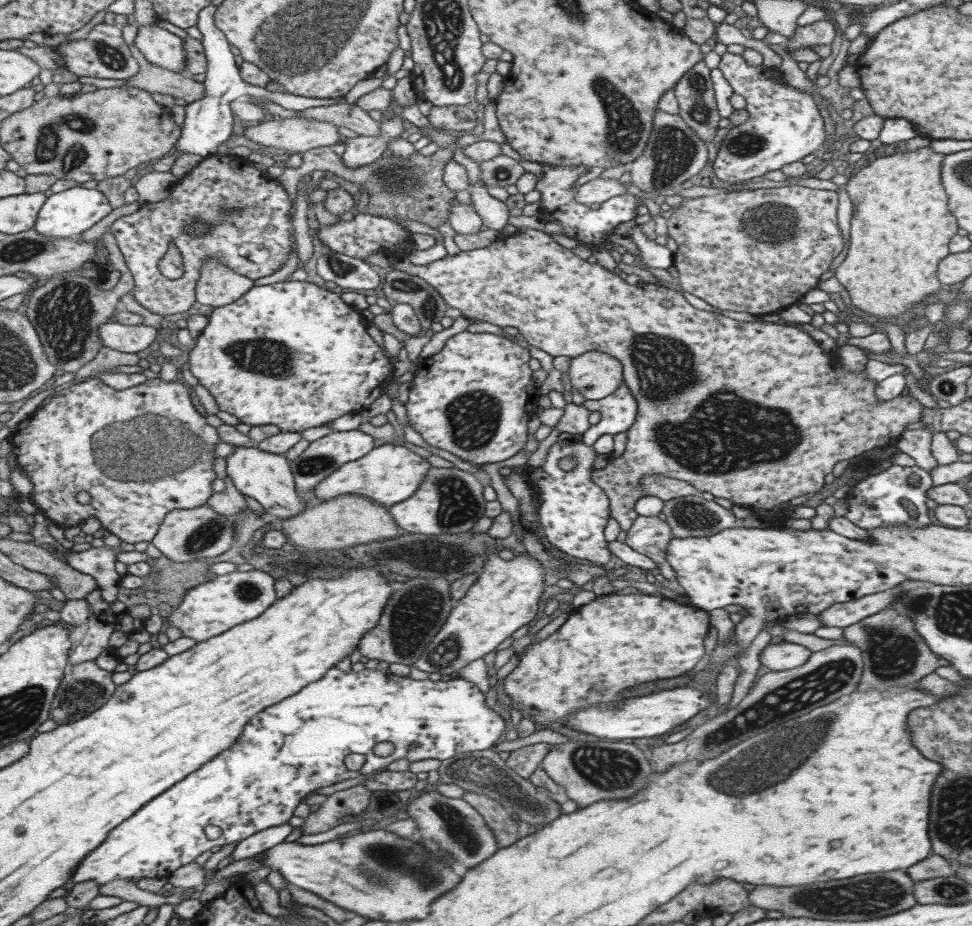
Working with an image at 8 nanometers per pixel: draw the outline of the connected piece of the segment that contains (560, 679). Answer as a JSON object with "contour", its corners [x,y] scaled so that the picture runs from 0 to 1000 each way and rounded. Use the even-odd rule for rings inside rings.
{"contour":[[[628,641],[618,643],[607,650],[597,654],[584,665],[584,670],[580,672],[580,675],[573,681],[564,687],[564,689],[555,692],[553,694],[547,694],[543,702],[539,702],[535,707],[535,715],[533,718],[519,732],[519,745],[526,756],[528,763],[533,765],[539,773],[544,773],[549,781],[558,786],[564,786],[566,782],[574,780],[579,784],[583,784],[583,778],[586,772],[594,770],[595,766],[602,766],[607,760],[615,760],[615,758],[623,758],[623,760],[632,760],[636,754],[636,747],[642,745],[642,743],[648,743],[648,741],[654,741],[654,739],[660,739],[660,737],[669,737],[669,734],[679,734],[682,732],[693,732],[694,730],[704,729],[712,725],[714,719],[724,711],[726,706],[726,700],[724,699],[724,689],[728,685],[728,680],[731,677],[729,661],[719,658],[712,652],[703,653],[688,648],[684,645],[675,645],[665,641]]]}

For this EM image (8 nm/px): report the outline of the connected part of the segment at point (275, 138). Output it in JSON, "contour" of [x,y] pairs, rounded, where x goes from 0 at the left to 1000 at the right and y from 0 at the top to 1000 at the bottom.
{"contour":[[[284,127],[273,130],[265,136],[251,140],[251,149],[274,159],[282,159],[286,165],[313,166],[324,159],[343,159],[349,154],[349,138],[340,132],[317,129]]]}

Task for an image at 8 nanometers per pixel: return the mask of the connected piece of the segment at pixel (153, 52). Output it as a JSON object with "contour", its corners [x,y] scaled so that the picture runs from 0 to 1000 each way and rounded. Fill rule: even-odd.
{"contour":[[[159,25],[143,27],[139,49],[154,69],[190,80],[191,57],[188,41],[163,29]]]}

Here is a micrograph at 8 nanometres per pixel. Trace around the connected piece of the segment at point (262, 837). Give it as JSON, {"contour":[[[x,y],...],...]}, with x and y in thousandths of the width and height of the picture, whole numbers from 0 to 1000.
{"contour":[[[296,887],[286,892],[274,894],[274,896],[270,896],[256,905],[246,908],[238,924],[241,925],[241,930],[261,925],[278,915],[288,911],[300,897],[301,894]]]}

